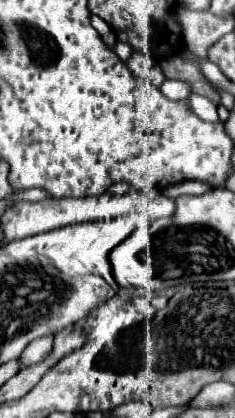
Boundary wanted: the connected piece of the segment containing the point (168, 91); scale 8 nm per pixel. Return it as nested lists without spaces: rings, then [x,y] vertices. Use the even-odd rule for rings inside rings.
[[[164,79],[160,89],[172,101],[188,99],[192,95],[192,85],[188,81],[182,81],[182,79]]]

